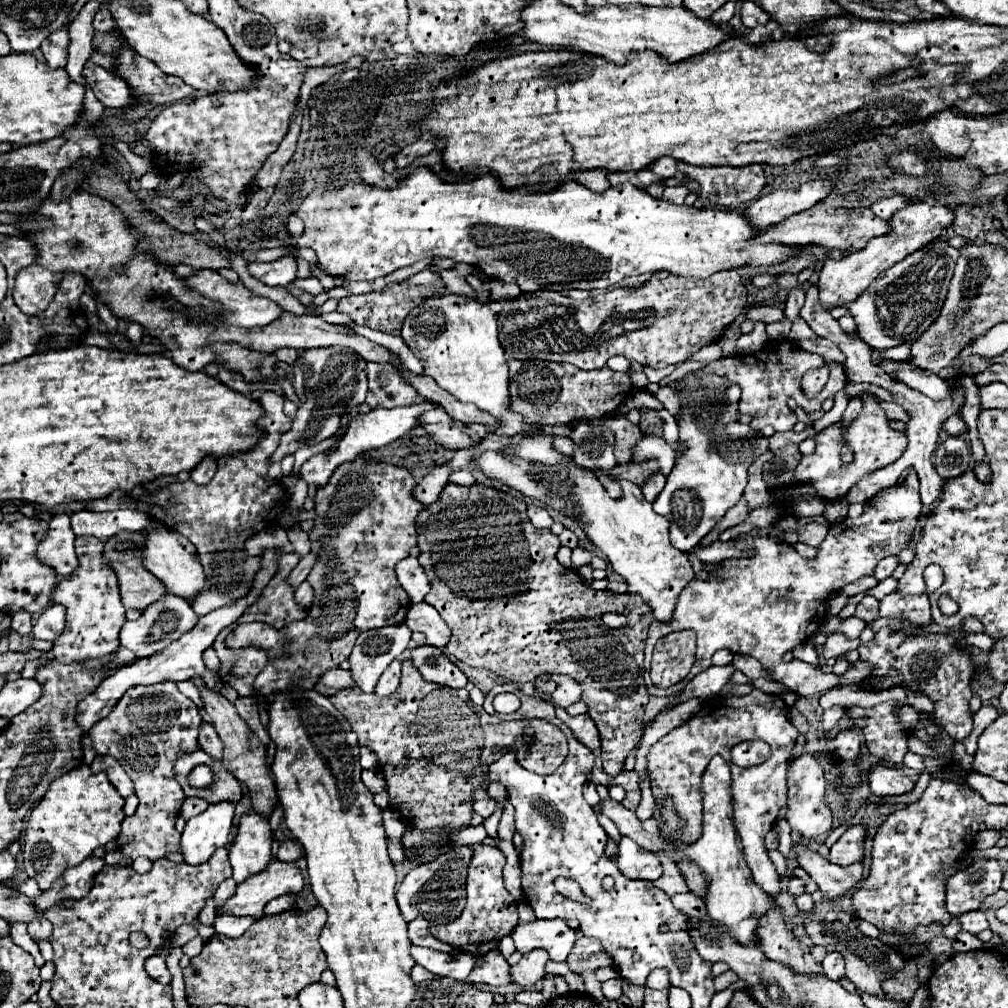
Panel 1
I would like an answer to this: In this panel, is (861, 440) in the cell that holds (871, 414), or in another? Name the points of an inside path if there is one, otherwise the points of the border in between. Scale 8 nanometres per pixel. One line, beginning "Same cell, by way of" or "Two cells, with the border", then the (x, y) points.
Same cell, by way of (860, 425)

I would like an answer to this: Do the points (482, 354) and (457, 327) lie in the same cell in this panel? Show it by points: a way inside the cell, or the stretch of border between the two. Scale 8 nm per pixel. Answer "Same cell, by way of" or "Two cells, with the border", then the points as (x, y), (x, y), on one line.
Same cell, by way of (471, 340)

